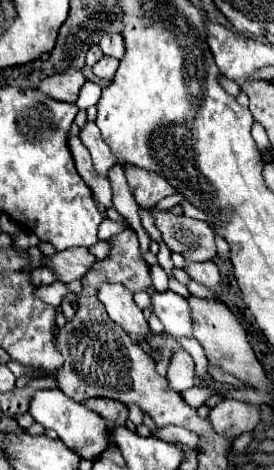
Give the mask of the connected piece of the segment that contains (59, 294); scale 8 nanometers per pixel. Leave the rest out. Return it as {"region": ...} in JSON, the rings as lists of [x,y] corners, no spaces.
{"region":[[[56,281],[56,283],[52,283],[52,285],[40,285],[38,289],[34,289],[34,295],[38,295],[40,301],[44,301],[44,303],[56,307],[56,309],[60,309],[60,301],[62,301],[62,297],[64,297],[66,293],[68,293],[68,289],[66,289],[66,285],[60,283],[60,281]]]}

